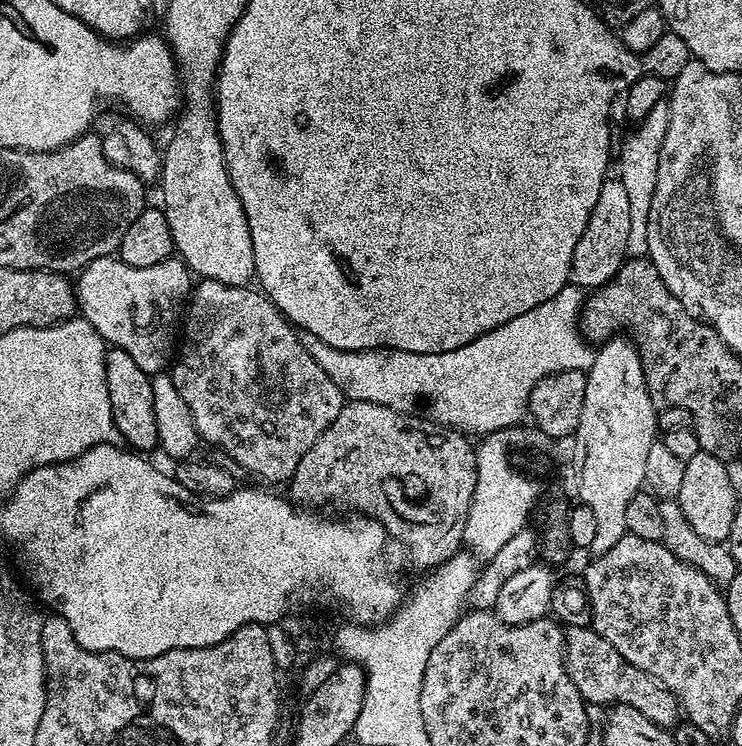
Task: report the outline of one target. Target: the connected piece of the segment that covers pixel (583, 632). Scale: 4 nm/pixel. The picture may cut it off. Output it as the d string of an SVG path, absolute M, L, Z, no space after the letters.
M589 627L567 629L564 638L564 665L570 674L570 682L578 686L578 694L589 705L604 704L611 706L613 704L625 704L634 706L634 710L646 714L652 724L659 728L675 729L682 716L682 709L676 696L670 690L666 690L650 674L638 670L638 666L630 666L602 634L598 634Z

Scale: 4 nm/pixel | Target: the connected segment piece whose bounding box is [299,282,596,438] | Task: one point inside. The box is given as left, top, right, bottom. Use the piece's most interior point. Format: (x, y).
(484, 386)

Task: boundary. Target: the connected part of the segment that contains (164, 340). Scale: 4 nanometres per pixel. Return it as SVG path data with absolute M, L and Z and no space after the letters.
M115 255L103 256L79 269L79 276L80 281L77 279L74 284L79 315L98 330L105 345L126 350L126 354L130 354L144 372L163 373L173 359L178 329L182 324L182 309L194 287L193 273L188 271L184 261L169 258L158 262L158 266L126 266L126 262Z

